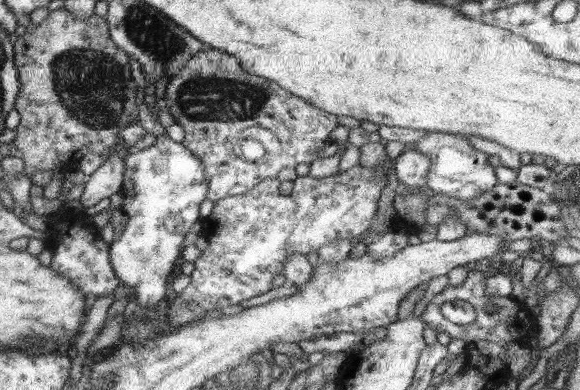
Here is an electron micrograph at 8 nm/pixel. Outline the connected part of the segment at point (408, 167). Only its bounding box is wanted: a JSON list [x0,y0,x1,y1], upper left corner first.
[394,149,430,188]

